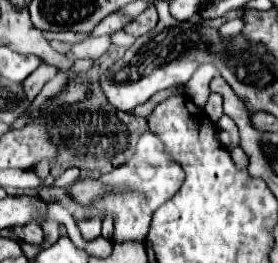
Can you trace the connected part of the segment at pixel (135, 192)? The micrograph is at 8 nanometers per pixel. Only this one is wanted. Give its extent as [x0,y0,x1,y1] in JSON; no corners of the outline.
[71,128,183,242]

